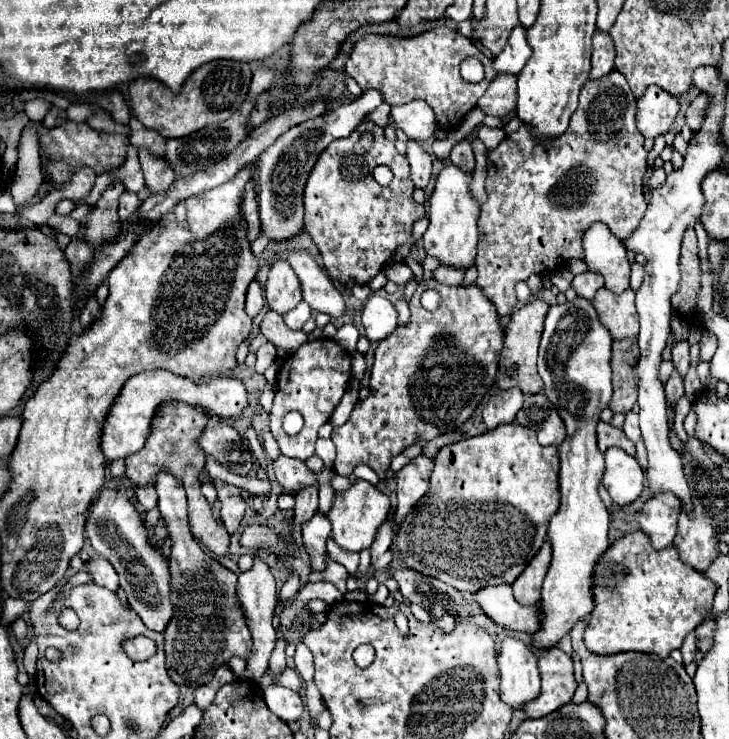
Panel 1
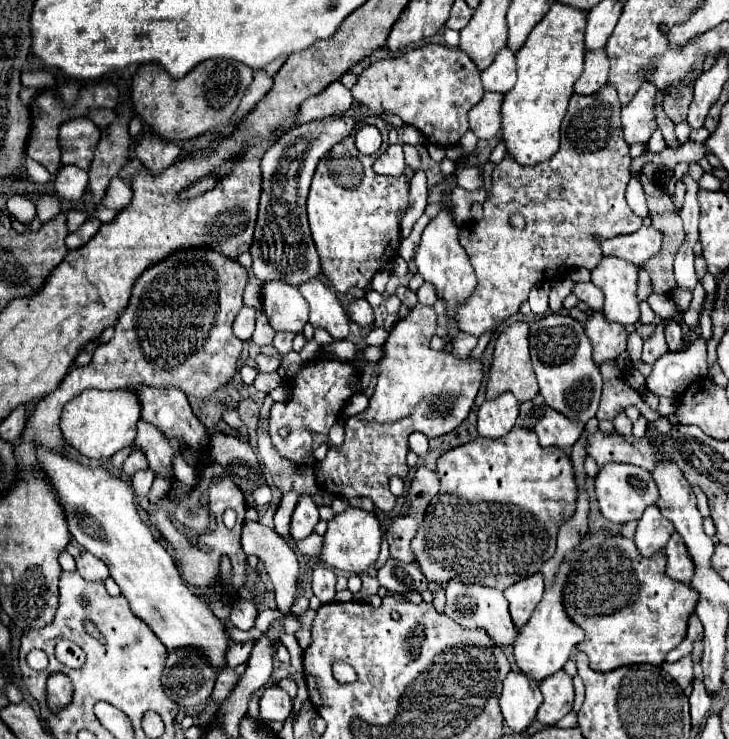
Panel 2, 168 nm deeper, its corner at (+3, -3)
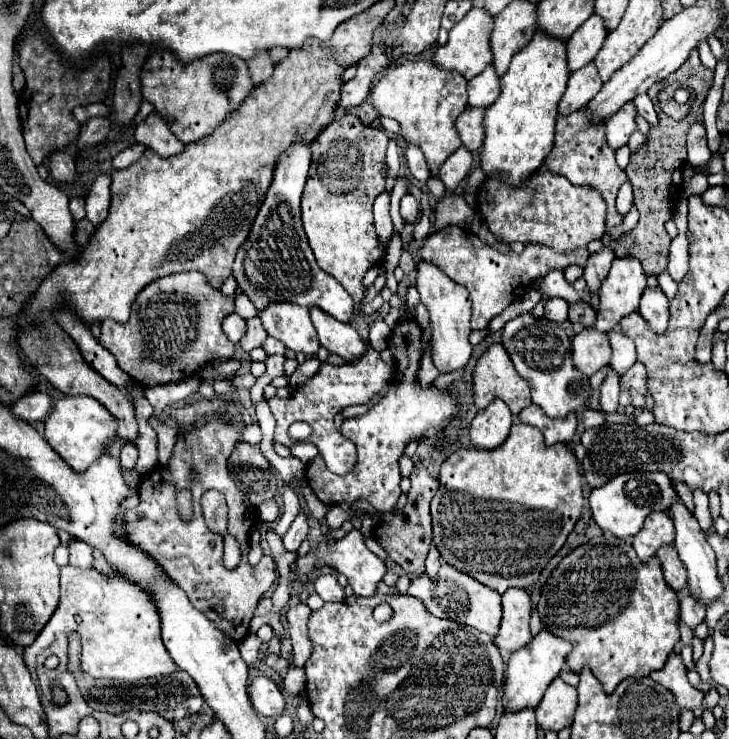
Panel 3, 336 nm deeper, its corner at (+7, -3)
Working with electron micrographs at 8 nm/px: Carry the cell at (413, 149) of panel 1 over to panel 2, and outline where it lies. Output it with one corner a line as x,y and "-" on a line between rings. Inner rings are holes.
417,170
409,186
409,204
401,220
401,238
407,238
411,234
413,224
421,218
421,214
425,212
425,206
427,206
427,178
423,170

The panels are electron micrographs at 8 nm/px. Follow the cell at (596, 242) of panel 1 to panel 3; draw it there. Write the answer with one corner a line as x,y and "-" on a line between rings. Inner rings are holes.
615,258
607,278
601,282
601,306
597,310
595,328
611,332
621,318
639,308
645,290
645,272
635,258

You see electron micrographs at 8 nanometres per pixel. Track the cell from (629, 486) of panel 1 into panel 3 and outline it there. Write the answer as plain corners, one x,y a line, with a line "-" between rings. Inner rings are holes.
625,472
611,478
605,486
593,488
589,506
593,512
593,520
603,530
609,530
617,538
627,538
635,536
641,530
647,514
655,510
669,510
669,504
673,504
673,496
677,496
677,492
663,472

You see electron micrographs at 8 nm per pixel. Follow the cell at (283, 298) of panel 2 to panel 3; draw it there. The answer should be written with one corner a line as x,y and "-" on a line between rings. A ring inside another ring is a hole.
271,302
259,312
259,318
267,334
281,340
287,348
305,352
307,356
317,352
317,332
313,332
309,310
305,306
293,302

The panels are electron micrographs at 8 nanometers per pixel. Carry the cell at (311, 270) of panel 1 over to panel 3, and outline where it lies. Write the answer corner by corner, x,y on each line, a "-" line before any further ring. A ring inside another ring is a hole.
309,306
309,312
323,348
343,356
347,362
365,354
365,342
361,340
355,328
339,322
317,306

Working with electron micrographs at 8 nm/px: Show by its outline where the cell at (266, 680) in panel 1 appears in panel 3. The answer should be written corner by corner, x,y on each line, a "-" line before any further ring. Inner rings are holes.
291,666
283,680
283,688
287,696
299,696
299,692
305,688
305,670

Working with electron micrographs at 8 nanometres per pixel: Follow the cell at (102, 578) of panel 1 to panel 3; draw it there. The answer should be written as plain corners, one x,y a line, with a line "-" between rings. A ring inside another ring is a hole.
79,540
69,542
69,564
75,568
91,568
93,566
93,552

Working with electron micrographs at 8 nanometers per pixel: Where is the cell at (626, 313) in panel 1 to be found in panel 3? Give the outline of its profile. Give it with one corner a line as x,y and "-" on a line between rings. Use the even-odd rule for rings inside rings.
583,328
573,338
573,362
585,376
593,376
599,368
607,366
611,360
611,344
605,332
597,328

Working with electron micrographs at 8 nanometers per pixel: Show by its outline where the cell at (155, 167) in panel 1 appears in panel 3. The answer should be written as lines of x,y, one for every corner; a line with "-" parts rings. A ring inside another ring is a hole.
149,114
141,124
137,124
135,140
145,148
157,152
161,158
169,158
181,152
181,148
185,146
181,140
173,136
167,122
159,114

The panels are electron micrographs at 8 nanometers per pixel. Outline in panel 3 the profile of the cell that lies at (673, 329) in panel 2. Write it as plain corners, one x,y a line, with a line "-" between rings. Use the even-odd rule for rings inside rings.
645,288
639,304
639,314
645,318
653,332
667,332
669,326
669,300
661,288

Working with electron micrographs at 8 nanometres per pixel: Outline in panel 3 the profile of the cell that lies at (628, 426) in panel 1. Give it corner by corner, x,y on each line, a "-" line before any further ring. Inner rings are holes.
611,372
601,386
601,410
605,414
615,414
619,406
619,376

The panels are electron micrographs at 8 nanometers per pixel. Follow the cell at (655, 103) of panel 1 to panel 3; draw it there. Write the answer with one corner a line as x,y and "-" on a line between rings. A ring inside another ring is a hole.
627,102
621,106
619,112
615,112
613,116
609,116
605,120
607,126
607,142
611,148
621,148
629,142
631,134
637,130
637,106
633,102

